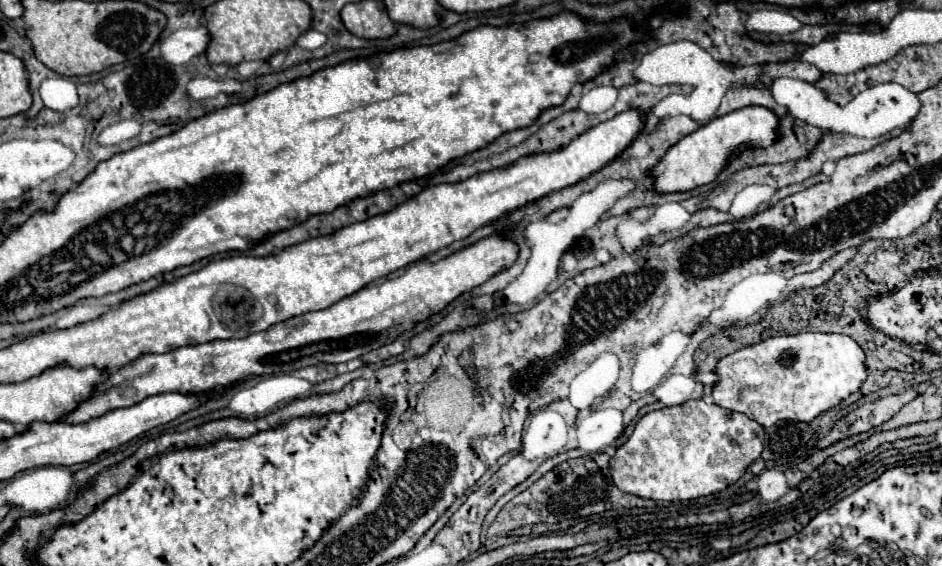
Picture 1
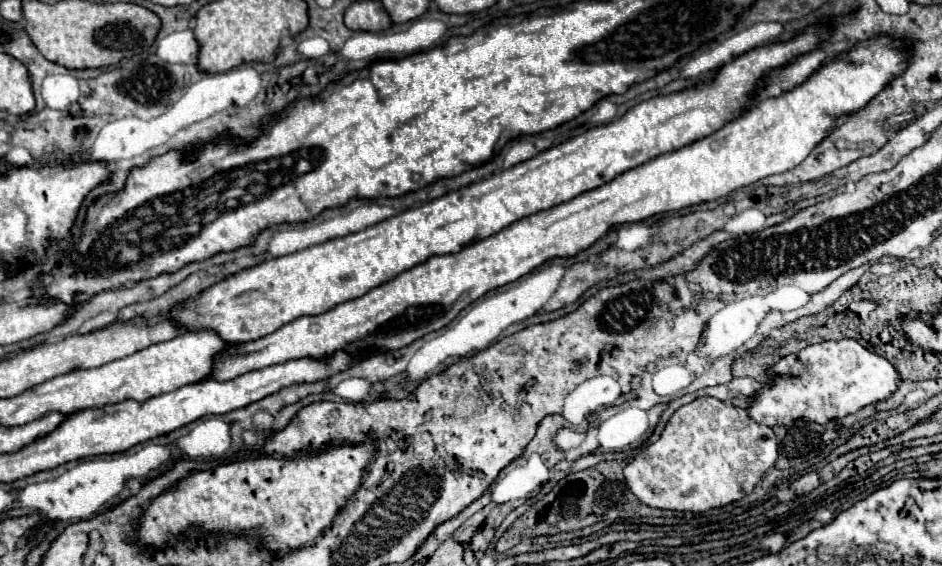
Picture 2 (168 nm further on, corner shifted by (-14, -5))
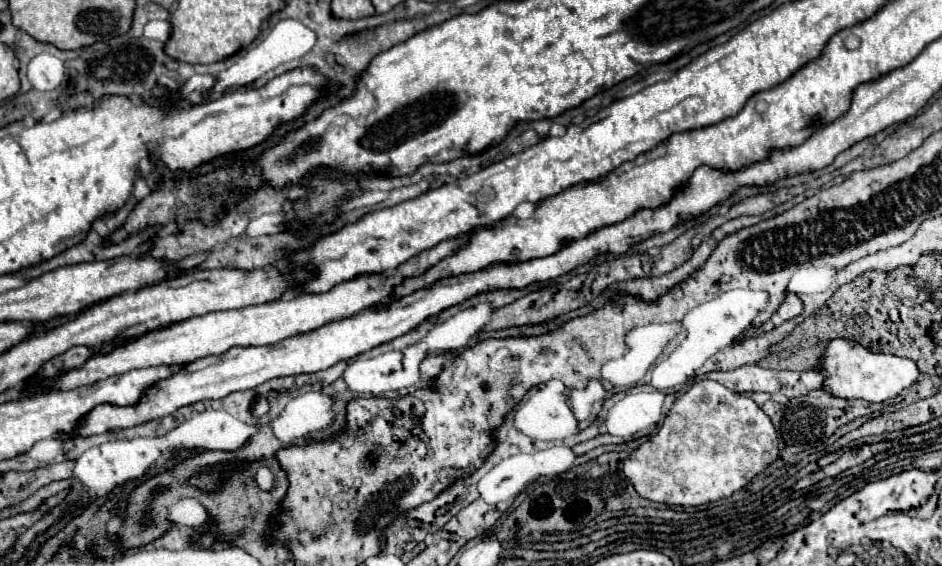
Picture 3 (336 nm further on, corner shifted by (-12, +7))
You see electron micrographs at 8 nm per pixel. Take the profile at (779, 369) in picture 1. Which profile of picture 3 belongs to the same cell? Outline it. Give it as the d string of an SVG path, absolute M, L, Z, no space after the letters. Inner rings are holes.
M834 338L826 344L826 352L820 358L820 372L824 374L824 390L836 398L862 398L868 402L886 402L900 390L918 380L918 368L912 360L894 354L872 352L852 338Z

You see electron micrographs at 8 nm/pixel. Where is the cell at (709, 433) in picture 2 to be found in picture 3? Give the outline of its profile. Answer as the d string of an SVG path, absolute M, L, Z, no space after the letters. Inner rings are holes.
M700 380L688 392L674 400L662 428L650 440L642 442L624 462L624 474L634 484L642 498L680 504L700 506L720 498L732 496L744 488L756 474L770 466L778 458L778 438L770 418L756 406L756 402L744 394L732 392L714 380Z

